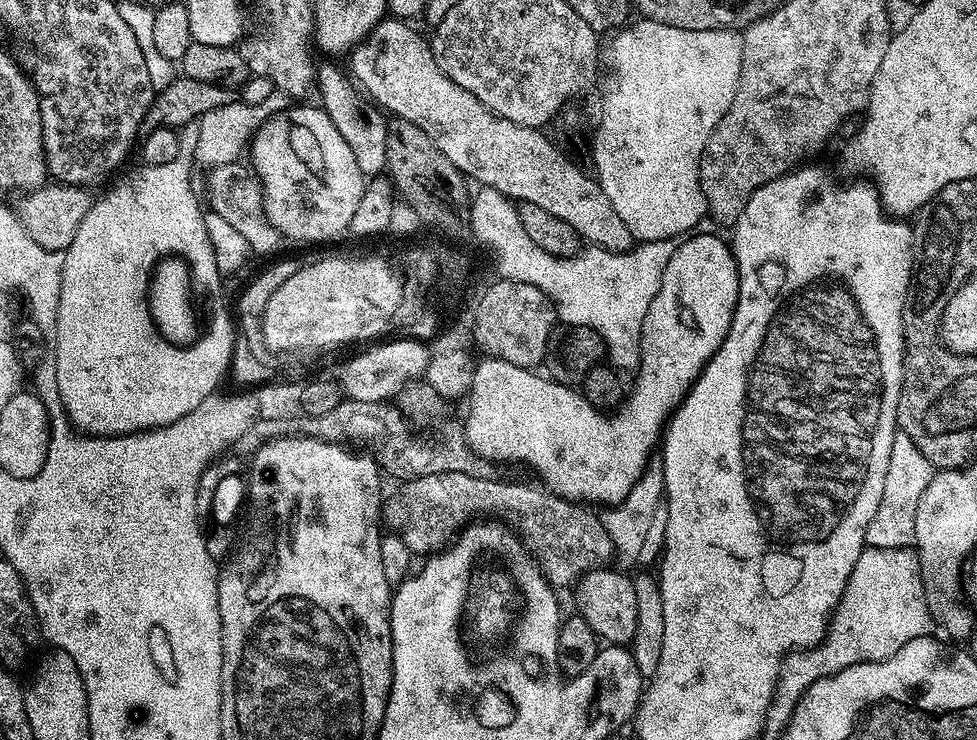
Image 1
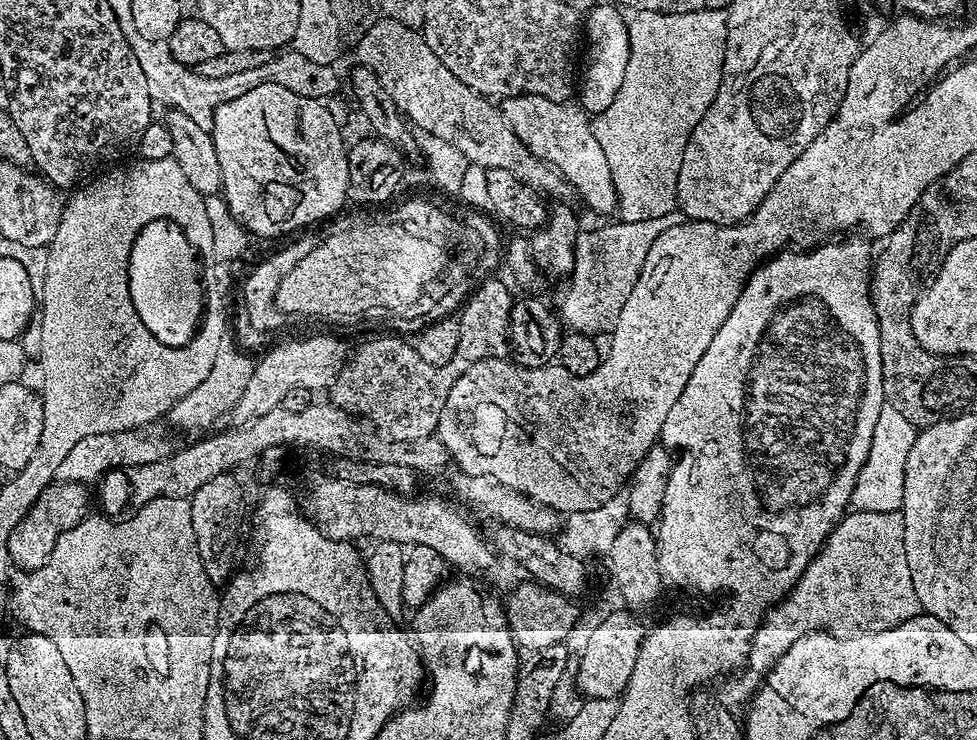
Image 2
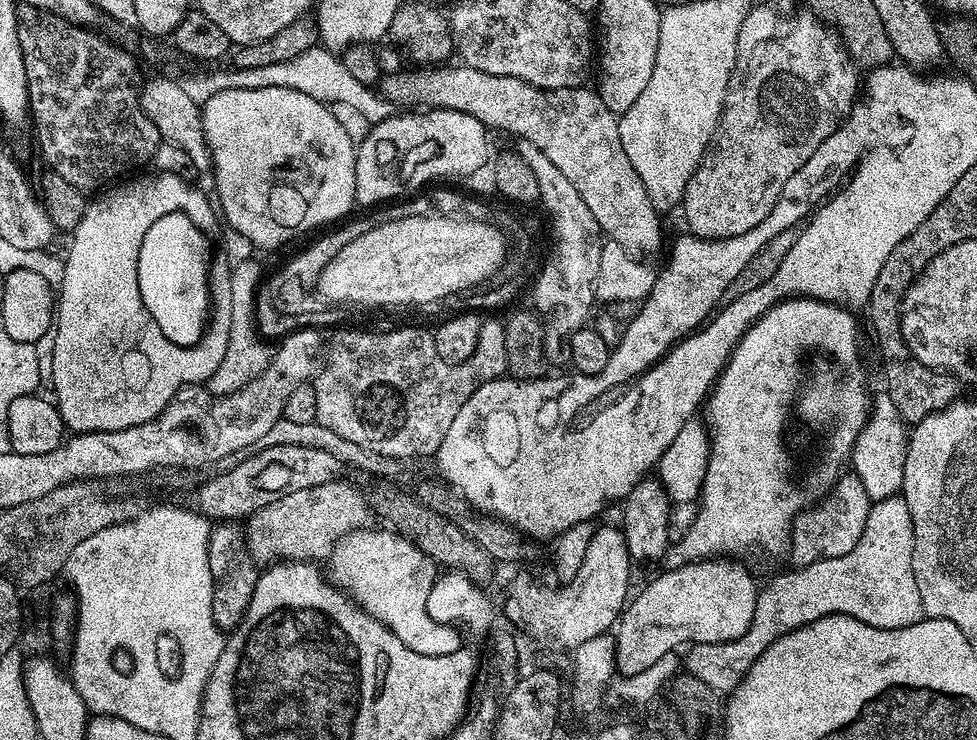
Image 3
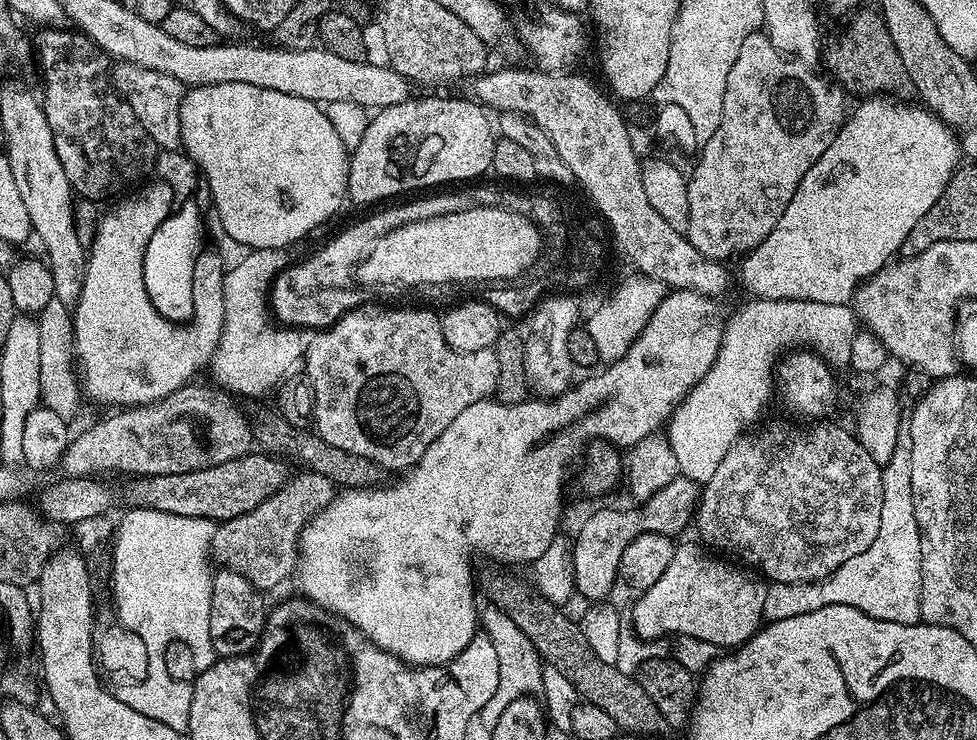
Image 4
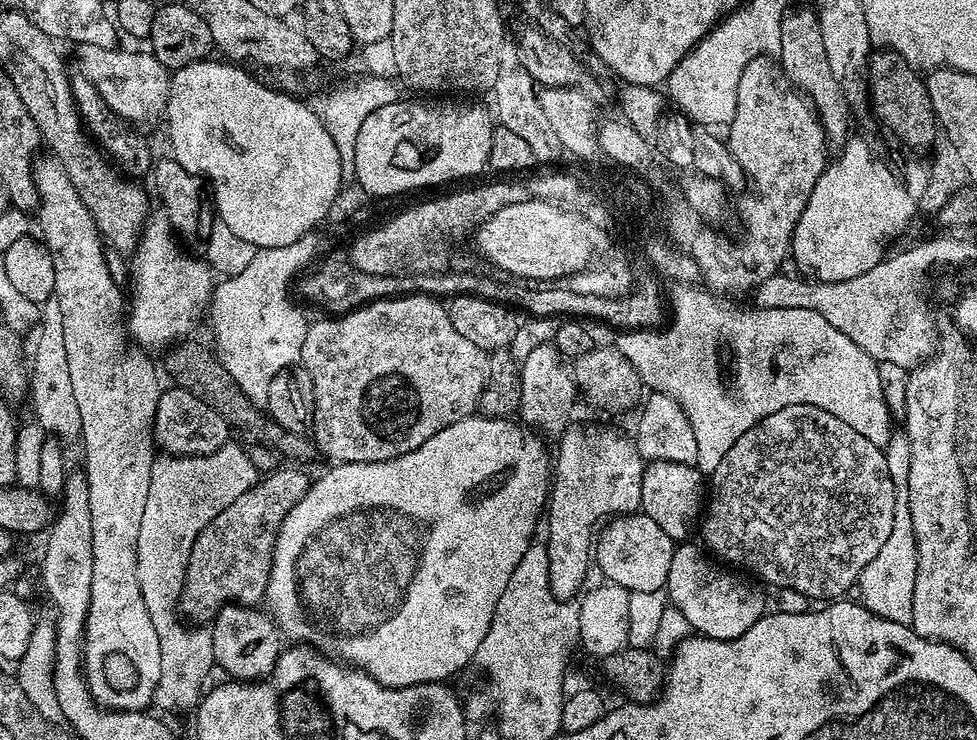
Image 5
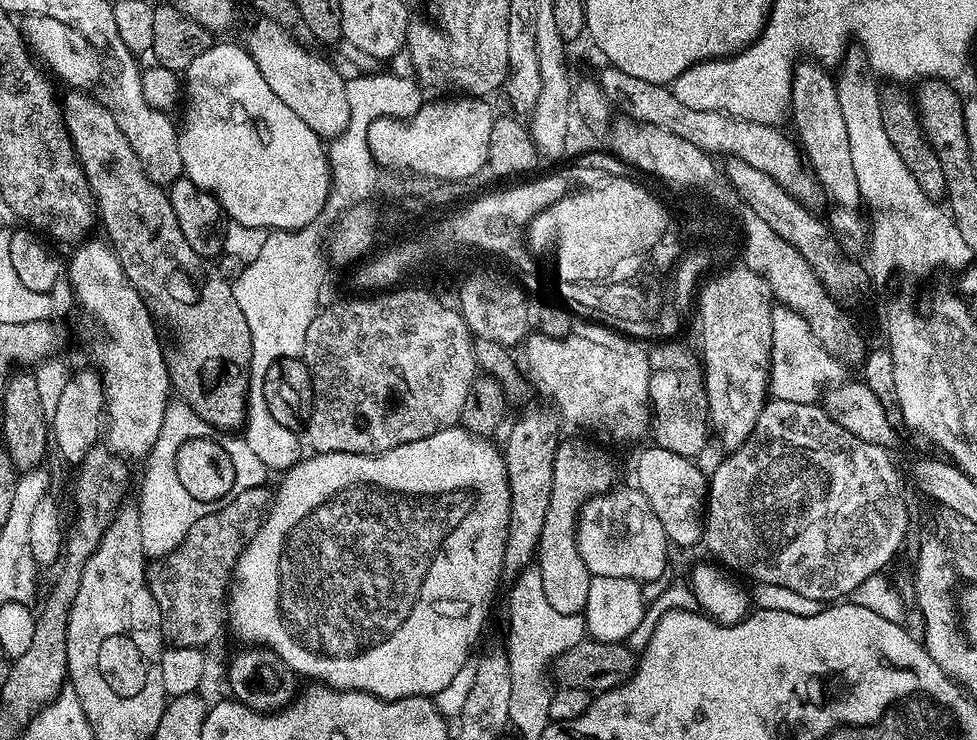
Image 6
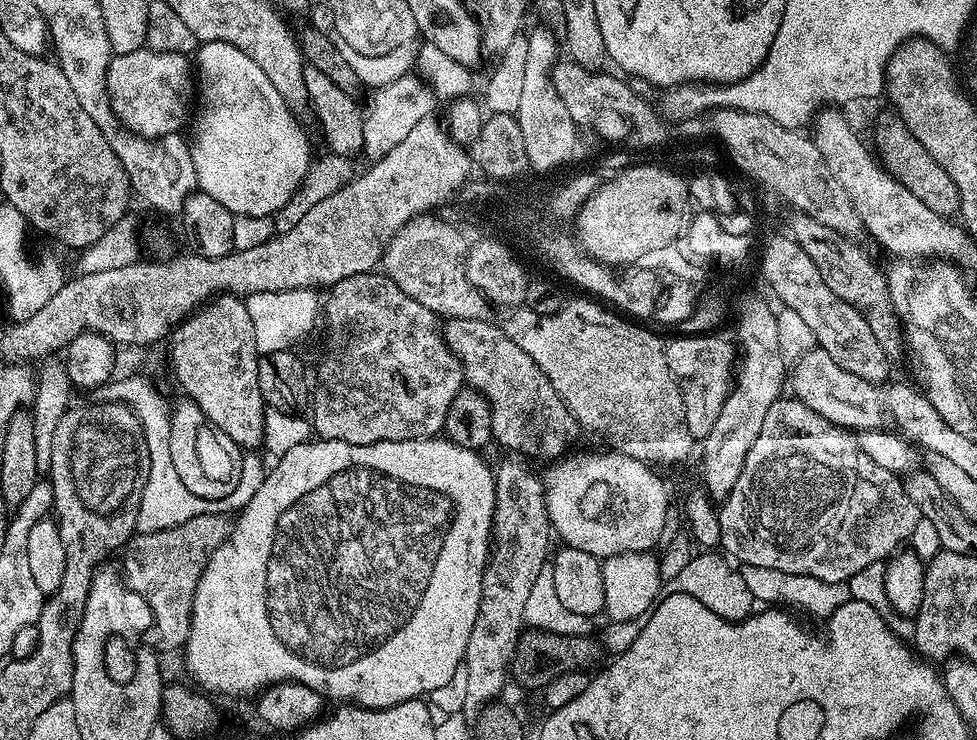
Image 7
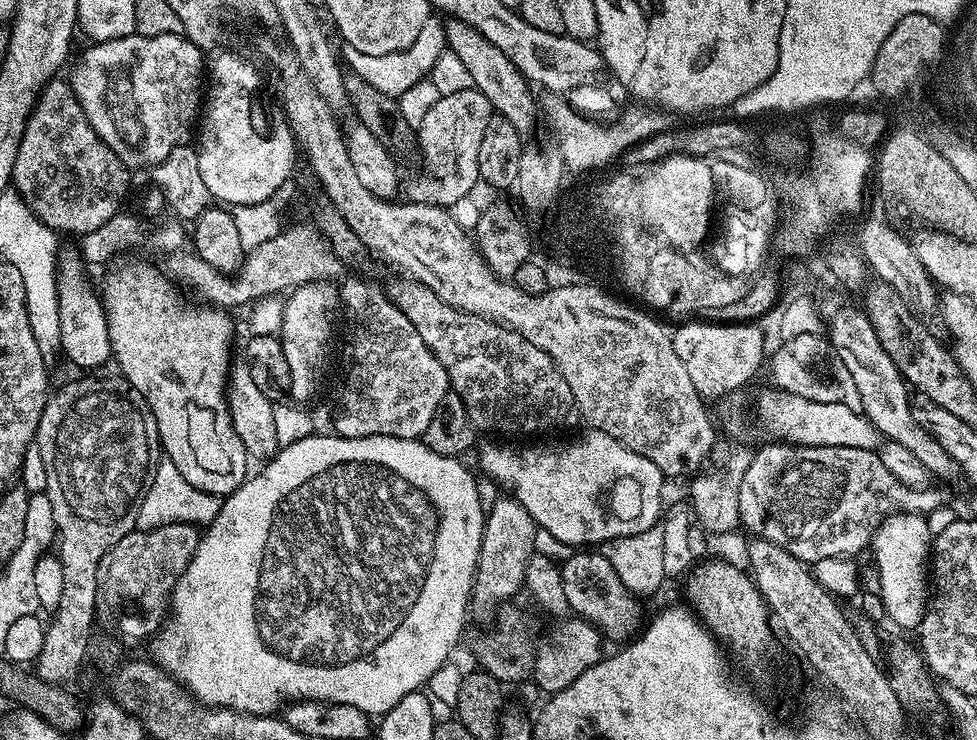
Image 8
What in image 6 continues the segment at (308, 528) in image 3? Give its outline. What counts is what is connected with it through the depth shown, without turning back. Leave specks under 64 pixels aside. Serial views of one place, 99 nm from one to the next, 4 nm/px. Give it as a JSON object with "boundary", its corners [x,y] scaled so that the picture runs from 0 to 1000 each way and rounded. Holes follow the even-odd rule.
{"boundary":[[[266,657],[254,658],[258,659],[250,659],[246,666],[243,664],[232,678],[226,680],[222,692],[203,700],[203,705],[194,711],[190,727],[177,746],[171,747],[163,759],[150,764],[151,796],[156,799],[156,807],[164,826],[164,853],[167,864],[177,876],[212,877],[212,870],[224,857],[225,846],[227,849],[230,845],[231,807],[242,772],[242,761],[248,743],[257,732],[259,722],[266,715],[266,707],[274,696],[276,685],[276,665],[262,659]]]}

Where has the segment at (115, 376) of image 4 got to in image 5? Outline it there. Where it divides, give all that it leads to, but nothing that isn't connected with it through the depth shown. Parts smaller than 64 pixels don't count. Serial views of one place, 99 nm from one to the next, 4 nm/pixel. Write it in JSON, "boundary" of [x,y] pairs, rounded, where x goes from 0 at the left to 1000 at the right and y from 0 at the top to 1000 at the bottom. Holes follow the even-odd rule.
{"boundary":[[[157,296],[148,307],[141,324],[141,345],[139,358],[135,362],[135,408],[129,416],[129,443],[134,458],[138,461],[144,472],[156,473],[154,470],[166,470],[172,473],[181,462],[193,458],[201,443],[201,436],[205,431],[210,431],[218,404],[219,369],[216,361],[208,355],[200,357],[192,346],[186,346],[179,351],[180,341],[176,336],[178,315],[167,296]]]}

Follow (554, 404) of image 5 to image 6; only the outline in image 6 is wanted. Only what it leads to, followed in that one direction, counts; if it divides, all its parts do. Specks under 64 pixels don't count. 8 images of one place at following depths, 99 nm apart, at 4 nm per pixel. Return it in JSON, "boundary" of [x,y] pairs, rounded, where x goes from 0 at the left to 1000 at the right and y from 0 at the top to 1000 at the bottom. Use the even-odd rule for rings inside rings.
{"boundary":[[[562,551],[538,553],[529,565],[528,574],[521,581],[516,600],[514,599],[514,615],[524,668],[522,711],[516,750],[516,778],[520,781],[527,780],[535,768],[546,761],[555,709],[559,707],[559,688],[563,684],[563,657],[567,657],[569,601],[574,588],[574,569],[570,558]]]}

